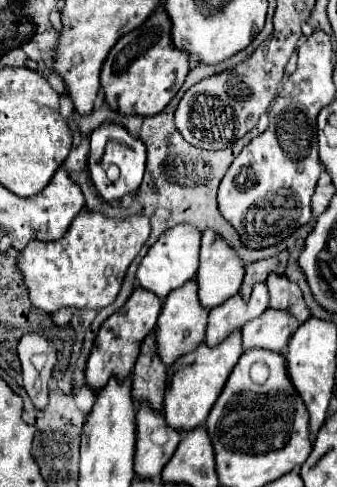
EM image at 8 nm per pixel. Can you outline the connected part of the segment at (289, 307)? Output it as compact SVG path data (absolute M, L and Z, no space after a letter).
M269 275L267 287L271 297L269 307L289 311L299 321L299 325L311 317L309 309L305 307L305 301L301 299L301 289L295 283L289 283L289 279L279 275Z

